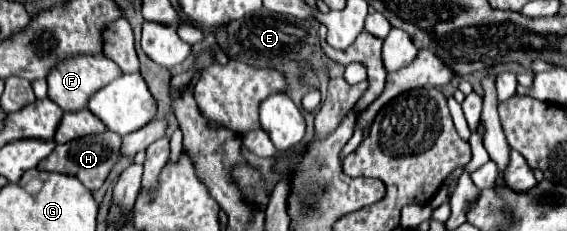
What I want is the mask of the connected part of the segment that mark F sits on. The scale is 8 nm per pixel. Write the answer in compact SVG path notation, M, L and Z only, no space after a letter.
M102 53L98 55L74 55L70 59L64 59L60 63L56 63L56 67L48 73L46 81L48 81L48 99L52 99L62 111L76 111L76 109L84 109L88 105L88 99L102 87L106 87L108 83L112 83L114 79L118 79L122 75L120 67L104 57Z

